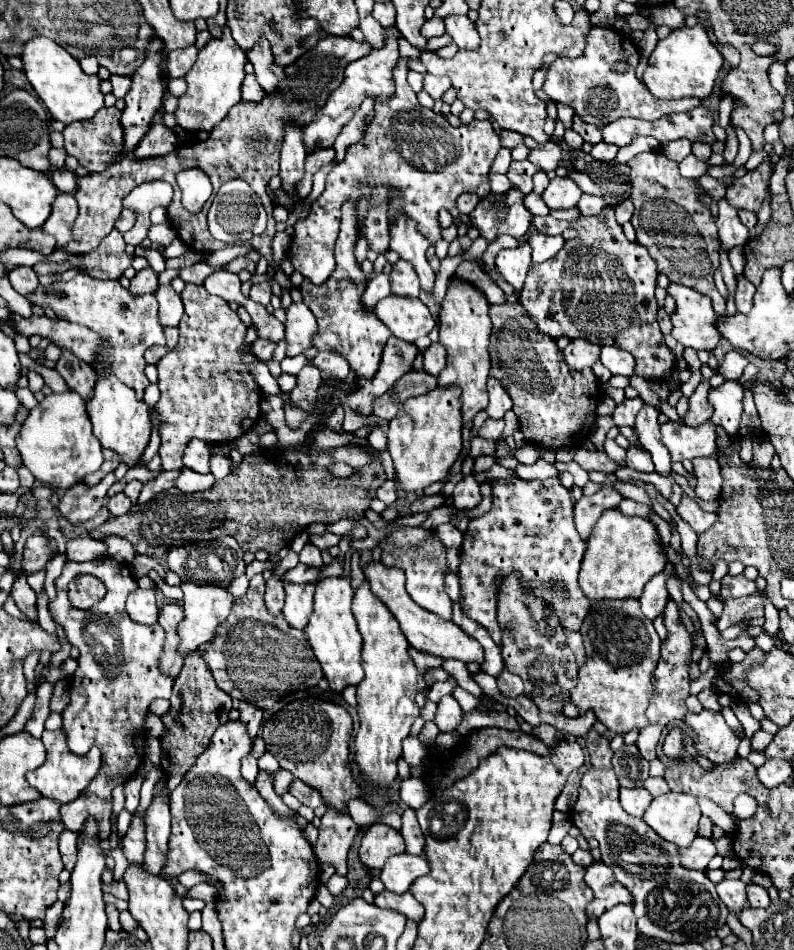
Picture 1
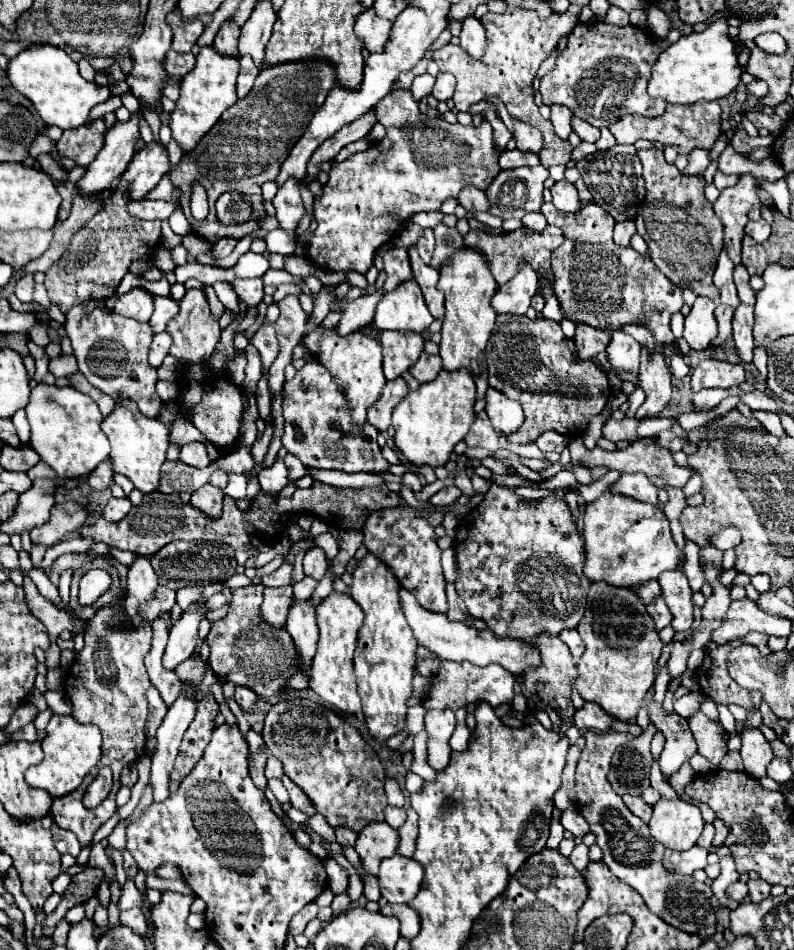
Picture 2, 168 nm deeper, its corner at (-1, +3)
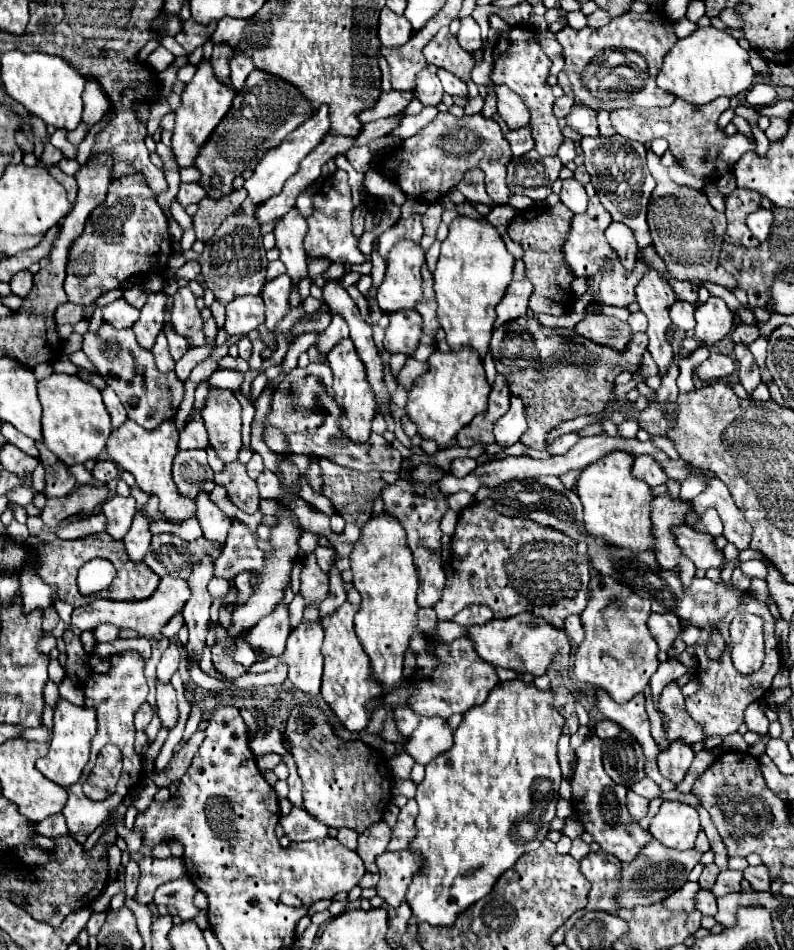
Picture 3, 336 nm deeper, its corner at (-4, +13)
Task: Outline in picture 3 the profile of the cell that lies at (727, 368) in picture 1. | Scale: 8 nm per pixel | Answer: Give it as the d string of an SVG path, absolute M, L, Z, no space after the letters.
M710 353L710 357L696 367L696 375L702 381L718 381L718 379L726 379L728 375L732 375L732 371L736 369L736 361L728 355L722 353Z

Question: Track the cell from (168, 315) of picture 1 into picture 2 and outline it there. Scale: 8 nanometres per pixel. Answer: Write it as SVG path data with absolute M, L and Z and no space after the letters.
M157 295L155 297L155 311L153 311L153 317L151 317L151 327L155 333L159 331L165 331L167 323L179 313L179 301L175 301L173 297L161 297Z

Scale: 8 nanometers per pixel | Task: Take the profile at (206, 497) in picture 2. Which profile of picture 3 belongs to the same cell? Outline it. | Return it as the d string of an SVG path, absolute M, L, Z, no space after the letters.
M200 493L196 497L196 507L198 507L196 517L198 517L198 523L204 531L204 537L208 541L216 543L220 549L224 549L232 521L210 501L210 497L206 493Z

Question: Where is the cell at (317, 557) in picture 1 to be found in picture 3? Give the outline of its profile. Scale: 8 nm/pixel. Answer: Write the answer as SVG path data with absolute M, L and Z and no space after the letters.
M316 547L316 557L318 557L318 565L320 565L320 569L322 571L330 571L330 567L334 565L334 561L336 561L336 553L334 553L334 549L332 547Z

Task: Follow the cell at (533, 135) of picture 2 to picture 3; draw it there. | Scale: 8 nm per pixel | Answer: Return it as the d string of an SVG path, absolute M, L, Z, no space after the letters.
M504 85L496 87L496 103L498 103L498 115L506 121L506 125L510 129L518 129L522 125L528 125L528 109L524 107L524 103L520 101L520 97L516 97L516 93Z

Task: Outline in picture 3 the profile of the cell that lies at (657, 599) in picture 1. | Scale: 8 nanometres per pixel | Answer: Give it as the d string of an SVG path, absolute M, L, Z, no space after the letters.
M652 613L648 619L648 629L652 631L652 637L656 639L660 651L666 653L674 645L680 633L680 619L672 613L664 613L664 615Z

